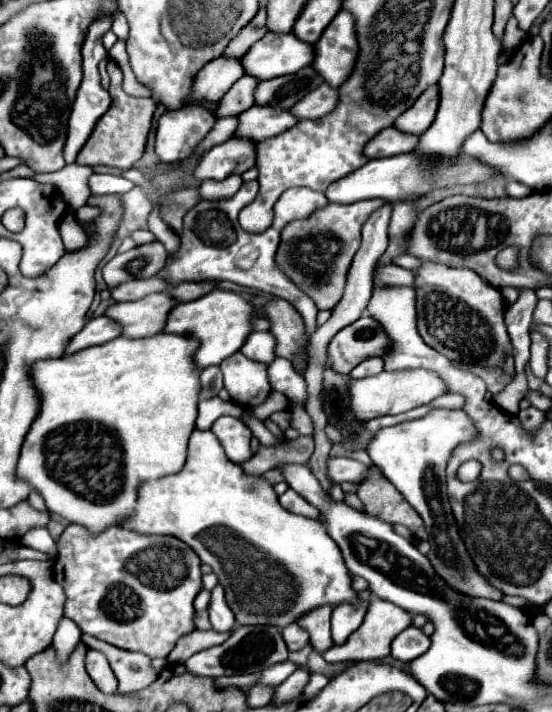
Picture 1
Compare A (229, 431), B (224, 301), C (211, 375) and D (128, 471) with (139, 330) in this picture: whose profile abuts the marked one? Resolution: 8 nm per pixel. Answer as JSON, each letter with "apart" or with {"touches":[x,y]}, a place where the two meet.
{"A":"apart","B":{"touches":[167,316]},"C":"apart","D":{"touches":[141,337]}}

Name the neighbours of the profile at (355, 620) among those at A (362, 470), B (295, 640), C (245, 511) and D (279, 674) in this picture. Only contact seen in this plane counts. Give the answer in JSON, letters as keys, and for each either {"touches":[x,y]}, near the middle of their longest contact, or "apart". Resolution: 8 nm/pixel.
{"A":"apart","B":"apart","C":{"touches":[350,603]},"D":"apart"}

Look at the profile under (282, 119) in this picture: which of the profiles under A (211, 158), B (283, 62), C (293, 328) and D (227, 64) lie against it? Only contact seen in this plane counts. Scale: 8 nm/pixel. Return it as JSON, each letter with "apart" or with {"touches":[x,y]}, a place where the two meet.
{"A":{"touches":[245,136]},"B":"apart","C":"apart","D":"apart"}

